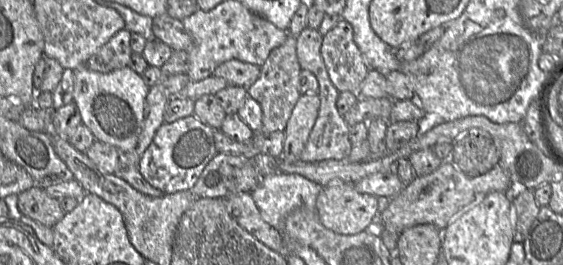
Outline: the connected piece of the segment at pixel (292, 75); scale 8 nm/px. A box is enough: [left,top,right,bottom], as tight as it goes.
[247,34,301,132]

